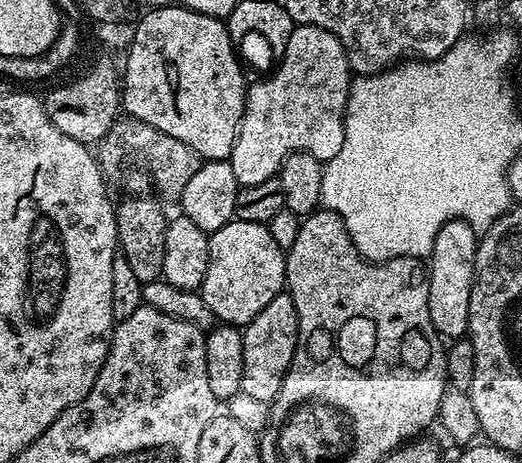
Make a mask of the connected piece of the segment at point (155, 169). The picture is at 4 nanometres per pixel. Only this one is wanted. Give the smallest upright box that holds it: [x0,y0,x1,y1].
[99,117,203,200]

